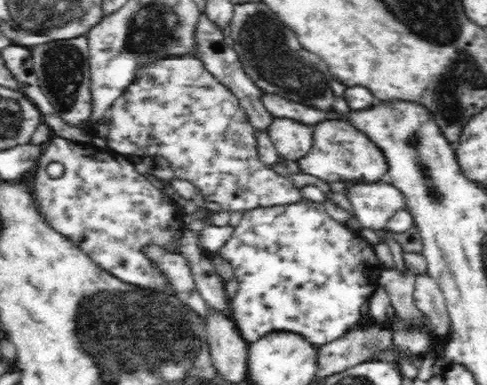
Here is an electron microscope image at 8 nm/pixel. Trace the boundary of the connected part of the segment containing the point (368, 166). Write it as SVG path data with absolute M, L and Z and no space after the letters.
M341 118L323 119L316 123L313 149L298 163L301 172L312 174L327 183L353 180L358 185L377 182L383 180L389 170L383 150L370 140L366 132Z

